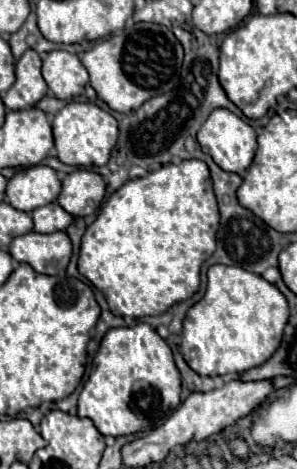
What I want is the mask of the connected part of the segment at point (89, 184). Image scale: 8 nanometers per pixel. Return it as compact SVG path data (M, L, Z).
M77 169L63 179L59 205L73 217L85 217L99 209L105 197L105 181L99 173Z

